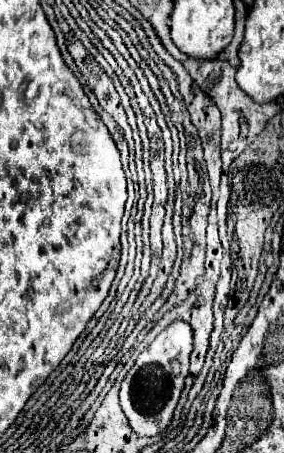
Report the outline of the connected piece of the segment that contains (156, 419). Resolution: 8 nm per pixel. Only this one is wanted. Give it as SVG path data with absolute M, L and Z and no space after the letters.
M186 321L170 323L152 343L146 347L132 369L126 373L120 385L120 405L126 413L130 427L144 437L162 433L172 421L184 379L188 375L188 361L192 353L192 327Z

